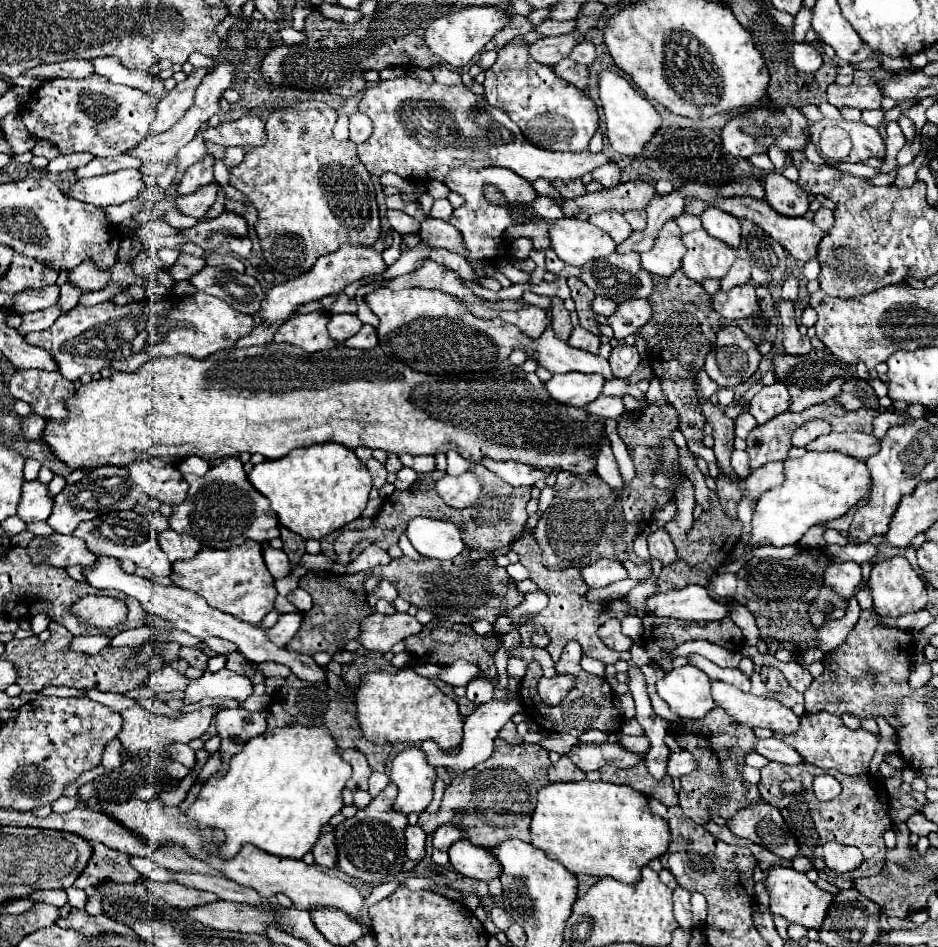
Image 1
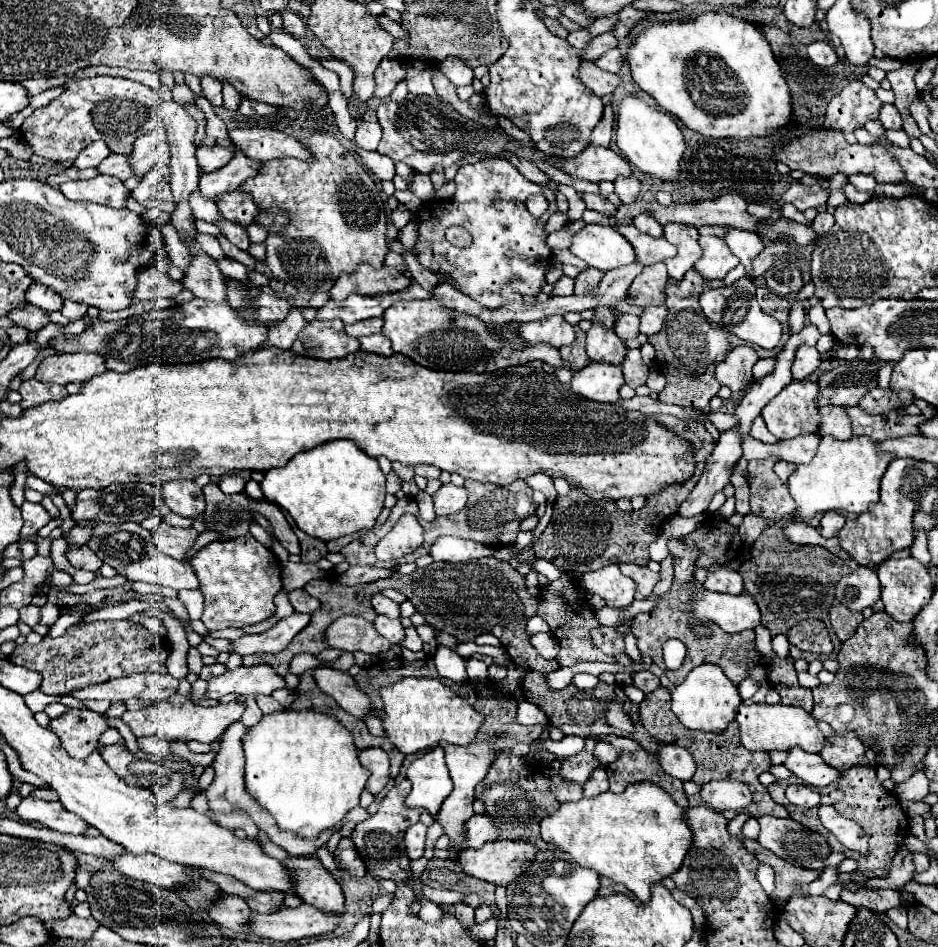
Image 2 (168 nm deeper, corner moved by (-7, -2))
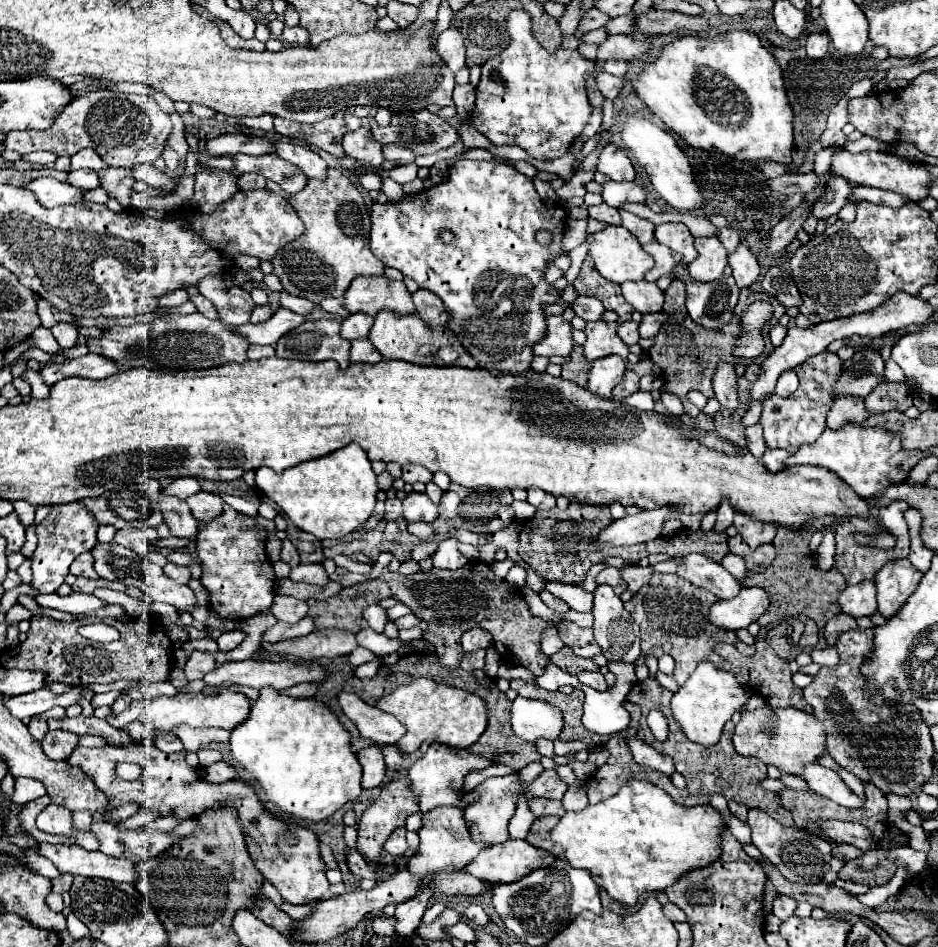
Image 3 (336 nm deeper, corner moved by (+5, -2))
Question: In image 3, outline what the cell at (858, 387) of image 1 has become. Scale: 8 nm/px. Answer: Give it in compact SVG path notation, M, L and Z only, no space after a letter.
M880 383L868 397L864 397L868 413L886 413L886 411L906 411L912 407L912 391L906 383Z

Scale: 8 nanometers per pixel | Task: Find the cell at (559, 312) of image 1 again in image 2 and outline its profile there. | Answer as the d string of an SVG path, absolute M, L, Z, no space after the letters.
M576 331L576 341L564 349L560 349L560 357L562 361L572 369L572 371L582 371L588 363L592 363L584 351L584 343L586 343L586 333L584 331Z

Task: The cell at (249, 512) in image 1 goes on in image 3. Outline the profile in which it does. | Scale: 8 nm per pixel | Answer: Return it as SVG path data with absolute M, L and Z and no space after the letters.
M284 539L284 541L282 541L280 559L282 559L282 561L286 561L290 567L294 567L294 565L298 565L298 563L300 563L300 559L298 559L298 551L296 551L296 547L294 547L288 539Z

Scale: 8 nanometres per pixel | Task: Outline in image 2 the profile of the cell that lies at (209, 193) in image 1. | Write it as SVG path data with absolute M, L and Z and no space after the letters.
M238 151L228 165L224 165L218 171L202 175L200 191L208 199L216 199L220 193L238 189L246 179L254 177L260 171L260 167L262 167L260 161L252 161L250 157L244 157L244 153Z

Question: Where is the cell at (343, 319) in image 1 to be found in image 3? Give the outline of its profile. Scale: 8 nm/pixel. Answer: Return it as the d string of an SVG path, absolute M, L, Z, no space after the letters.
M356 313L356 315L348 315L342 321L342 329L340 329L340 337L354 341L354 339L366 339L368 331L374 323L372 315L364 315L364 313Z

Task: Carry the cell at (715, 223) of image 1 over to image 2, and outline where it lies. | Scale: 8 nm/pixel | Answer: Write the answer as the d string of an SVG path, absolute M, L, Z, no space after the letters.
M730 229L724 241L732 249L732 253L740 259L740 263L746 267L746 273L752 275L752 261L764 249L764 241L760 241L756 233L742 229Z

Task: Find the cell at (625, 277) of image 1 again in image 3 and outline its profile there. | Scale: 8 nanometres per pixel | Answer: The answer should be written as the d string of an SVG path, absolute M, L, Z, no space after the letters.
M624 281L622 283L624 299L640 313L656 313L662 311L664 295L656 283L650 281Z

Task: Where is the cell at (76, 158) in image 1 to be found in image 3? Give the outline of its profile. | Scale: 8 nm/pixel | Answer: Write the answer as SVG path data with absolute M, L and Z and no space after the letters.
M80 149L80 153L72 155L72 171L82 169L82 167L88 167L88 169L94 169L94 171L102 171L106 167L106 163L96 155L94 149Z

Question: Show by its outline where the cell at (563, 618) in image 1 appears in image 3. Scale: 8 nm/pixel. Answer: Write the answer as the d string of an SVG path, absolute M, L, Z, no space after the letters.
M562 647L558 653L554 653L552 663L556 663L562 671L568 671L570 675L578 675L580 671L598 671L600 667L594 663L594 659L582 659L576 657L568 647Z

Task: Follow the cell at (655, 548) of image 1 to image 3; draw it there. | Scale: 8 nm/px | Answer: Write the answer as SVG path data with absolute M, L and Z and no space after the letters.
M634 565L634 567L622 567L622 577L628 583L628 589L632 593L636 593L642 585L646 585L650 581L652 573L654 573L652 565L648 565L648 567L638 567L638 565Z

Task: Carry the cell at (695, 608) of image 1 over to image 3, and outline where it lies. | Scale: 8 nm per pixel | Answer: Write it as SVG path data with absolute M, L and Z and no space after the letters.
M742 587L734 599L716 601L710 609L710 621L720 629L742 629L756 621L768 609L768 595L758 587Z

